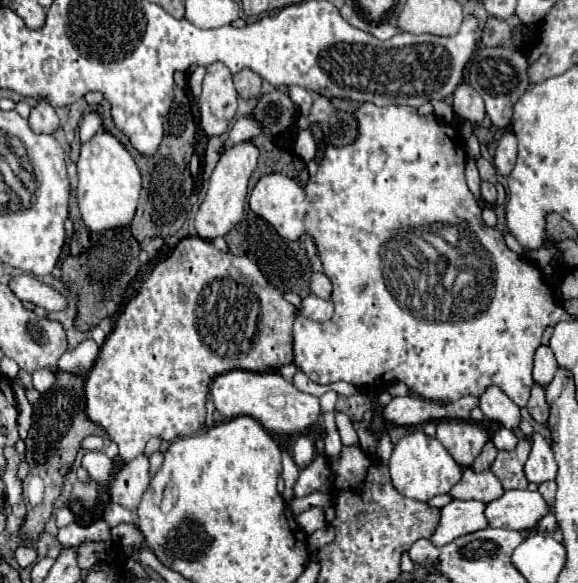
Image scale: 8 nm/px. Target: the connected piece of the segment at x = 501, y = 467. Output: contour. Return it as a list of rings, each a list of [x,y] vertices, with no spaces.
[[[521,439],[513,451],[497,453],[491,465],[491,473],[501,481],[503,489],[527,489],[527,479],[523,475],[523,463],[529,455],[529,449],[531,449],[531,443]]]

